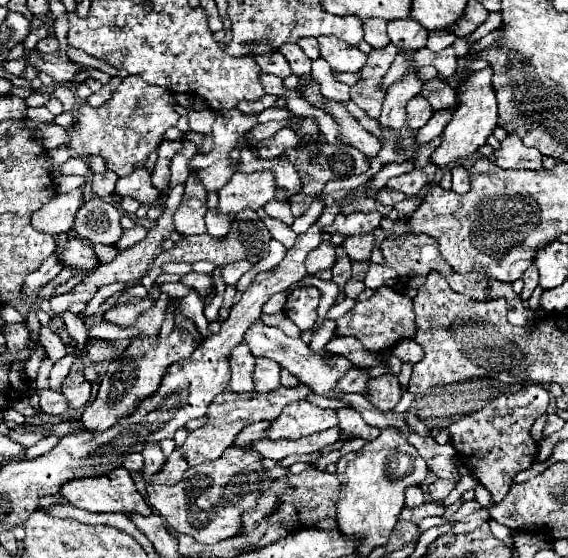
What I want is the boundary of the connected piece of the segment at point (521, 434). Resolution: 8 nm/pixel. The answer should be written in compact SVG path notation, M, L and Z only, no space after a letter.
M525 385L517 393L503 393L491 399L483 409L467 413L447 427L457 457L463 459L479 483L489 489L495 503L507 495L511 479L533 465L539 445L531 437L531 427L535 419L547 411L549 397L549 391L543 387Z

